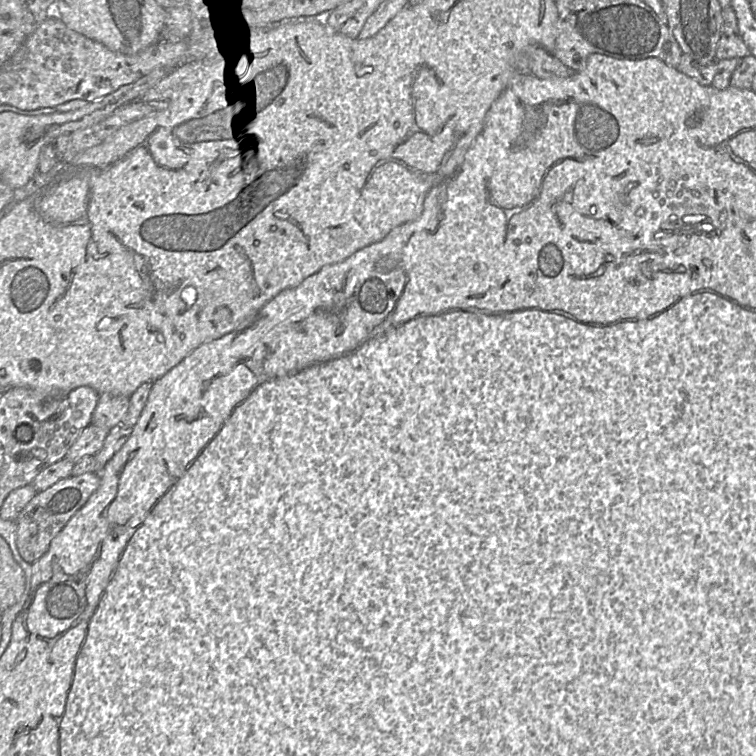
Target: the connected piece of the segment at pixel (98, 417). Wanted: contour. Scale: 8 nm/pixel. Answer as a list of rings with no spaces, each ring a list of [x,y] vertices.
[[[99,394],[98,403],[93,411],[91,424],[110,431],[120,425],[129,409],[129,396]]]

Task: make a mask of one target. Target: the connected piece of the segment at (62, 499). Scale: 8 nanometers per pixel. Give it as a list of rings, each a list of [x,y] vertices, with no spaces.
[[[100,473],[69,476],[37,492],[16,519],[16,545],[21,557],[29,564],[40,559],[49,549],[52,540],[71,517],[80,510],[100,485]]]

